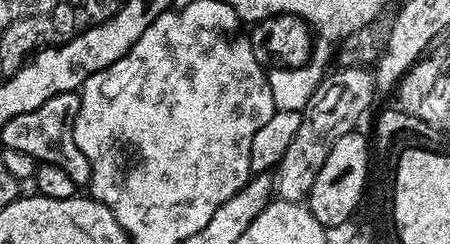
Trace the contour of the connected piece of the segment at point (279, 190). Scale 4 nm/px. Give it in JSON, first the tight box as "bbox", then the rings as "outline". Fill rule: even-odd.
{"bbox":[274,68,377,203],"outline":[[[340,68],[335,71],[329,71],[312,91],[308,104],[300,113],[298,134],[294,134],[290,150],[286,150],[275,171],[274,192],[281,200],[289,200],[290,203],[307,201],[314,178],[318,178],[318,170],[322,170],[322,162],[326,162],[334,142],[359,125],[356,123],[363,118],[364,111],[371,106],[376,96],[377,78],[368,68]]]}

